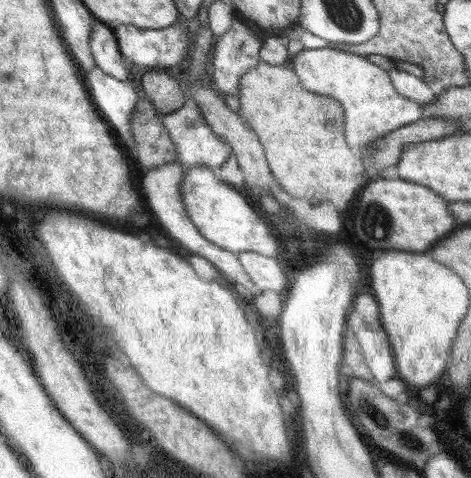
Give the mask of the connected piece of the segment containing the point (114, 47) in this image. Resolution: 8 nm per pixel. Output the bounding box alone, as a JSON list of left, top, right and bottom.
[90,19,128,81]

